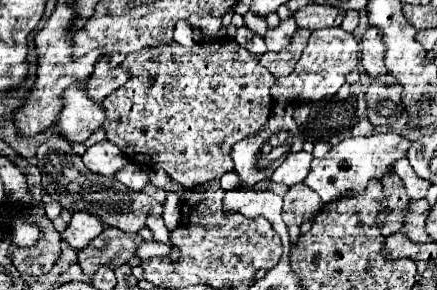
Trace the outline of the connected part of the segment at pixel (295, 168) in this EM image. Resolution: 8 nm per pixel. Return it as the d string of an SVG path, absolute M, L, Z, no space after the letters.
M298 152L298 154L290 154L272 174L272 182L282 182L288 186L300 184L306 180L308 172L310 172L310 162L312 162L312 154L308 152Z

